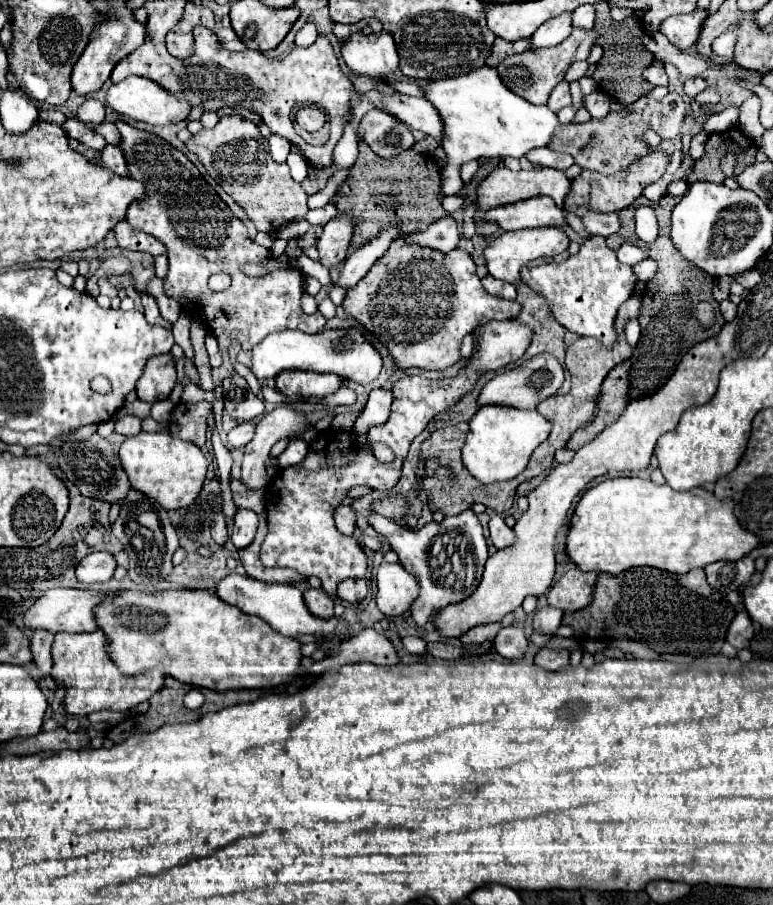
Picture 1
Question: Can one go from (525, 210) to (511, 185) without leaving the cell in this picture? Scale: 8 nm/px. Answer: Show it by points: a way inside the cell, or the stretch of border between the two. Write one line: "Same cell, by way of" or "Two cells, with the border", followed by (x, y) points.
Two cells, with the border (498, 229), (495, 223), (486, 223), (483, 220), (483, 214), (492, 207), (517, 203), (532, 197), (546, 196), (552, 199), (563, 212)

